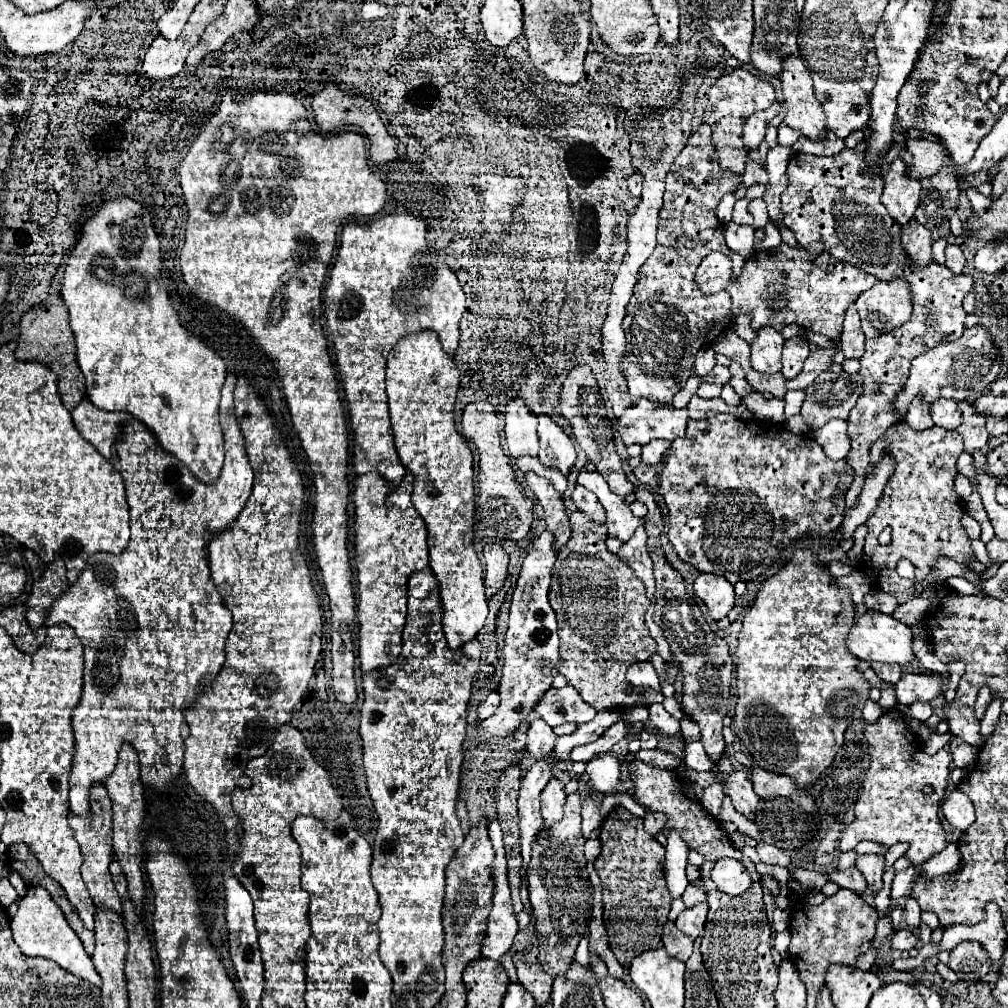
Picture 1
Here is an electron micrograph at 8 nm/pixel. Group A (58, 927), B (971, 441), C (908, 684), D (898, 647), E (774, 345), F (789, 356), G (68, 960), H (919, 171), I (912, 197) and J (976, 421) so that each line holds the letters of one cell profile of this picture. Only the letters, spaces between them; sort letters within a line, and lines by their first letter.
A G
B J
C
D
E
F
H
I

